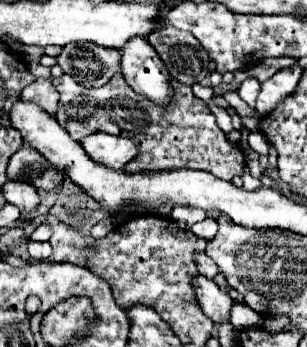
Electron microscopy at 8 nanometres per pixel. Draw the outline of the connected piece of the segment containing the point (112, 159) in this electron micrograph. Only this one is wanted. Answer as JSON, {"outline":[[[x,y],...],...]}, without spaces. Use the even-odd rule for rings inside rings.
{"outline":[[[103,132],[89,134],[81,140],[83,150],[97,162],[121,170],[131,158],[135,158],[135,144],[123,136],[111,136]]]}

